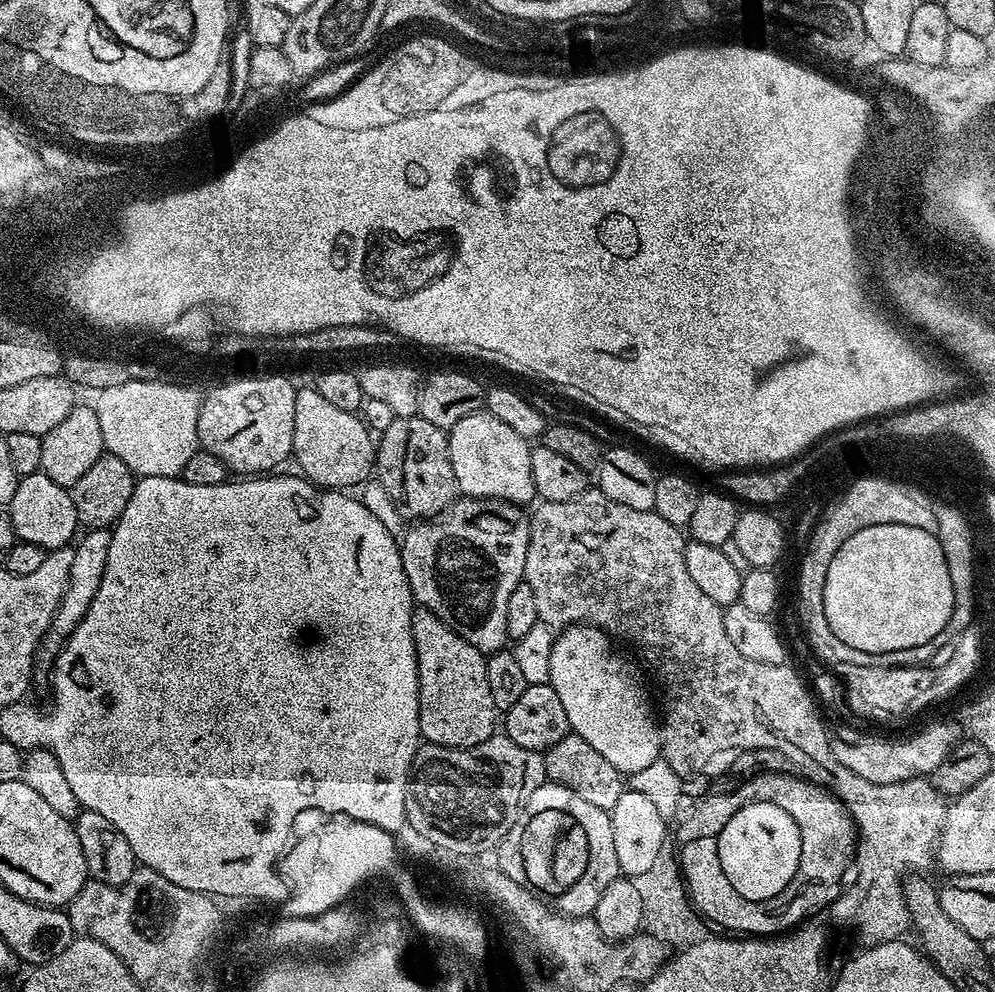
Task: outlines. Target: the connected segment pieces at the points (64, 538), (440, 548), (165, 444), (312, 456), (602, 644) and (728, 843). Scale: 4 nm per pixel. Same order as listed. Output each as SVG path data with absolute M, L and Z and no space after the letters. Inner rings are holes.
M38 471L29 476L19 477L14 498L6 505L6 511L8 519L12 522L15 539L45 550L71 545L78 532L71 491L58 486L58 482L54 482L54 478L50 478L45 472Z
M460 498L448 511L436 519L421 519L413 523L408 533L399 541L402 566L412 587L417 605L428 608L450 630L457 632L470 646L480 652L491 654L501 651L509 643L506 626L509 590L513 590L524 579L528 530L530 520L519 507L508 502L492 503L479 498Z
M163 379L128 381L98 392L94 401L105 449L122 458L137 477L179 477L182 466L198 450L196 427L201 397L192 388L163 384Z
M308 386L308 388L301 387L296 394L296 401L294 402L294 446L292 447L292 456L294 457L294 464L296 464L301 473L307 479L311 480L313 484L327 488L329 490L352 490L355 484L363 482L364 478L369 475L371 477L374 472L374 436L370 431L367 424L364 423L363 419L357 413L347 412L346 410L338 410L338 406L333 406L331 402L326 402L326 398L322 398L322 394L316 392L315 387Z
M576 624L561 632L564 633L557 635L552 645L548 678L558 698L562 698L569 729L586 738L606 762L614 762L621 774L650 766L661 755L662 732L640 701L644 692L635 670L612 652L613 641L601 629Z
M770 801L744 802L740 809L735 809L732 812L730 822L726 823L716 840L721 869L725 872L726 878L730 878L737 897L744 902L774 898L789 884L800 864L800 831L798 826L790 813L774 806Z

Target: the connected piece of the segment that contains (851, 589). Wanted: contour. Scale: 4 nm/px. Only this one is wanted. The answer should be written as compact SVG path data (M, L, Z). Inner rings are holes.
M883 524L854 534L854 538L838 550L826 574L824 609L830 630L834 630L842 642L862 652L902 650L931 644L934 636L946 626L953 602L946 558L936 536L914 526Z

